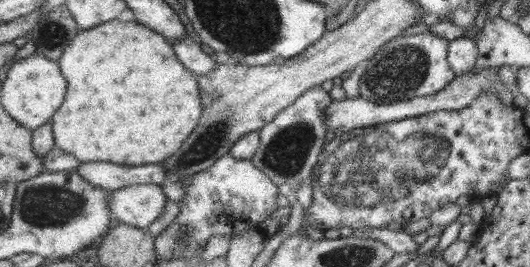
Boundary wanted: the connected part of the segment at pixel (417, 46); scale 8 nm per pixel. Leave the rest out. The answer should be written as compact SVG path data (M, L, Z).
M429 31L384 42L366 62L365 70L358 79L358 96L386 105L391 100L421 97L445 88L456 76L447 64L447 45L447 40Z

